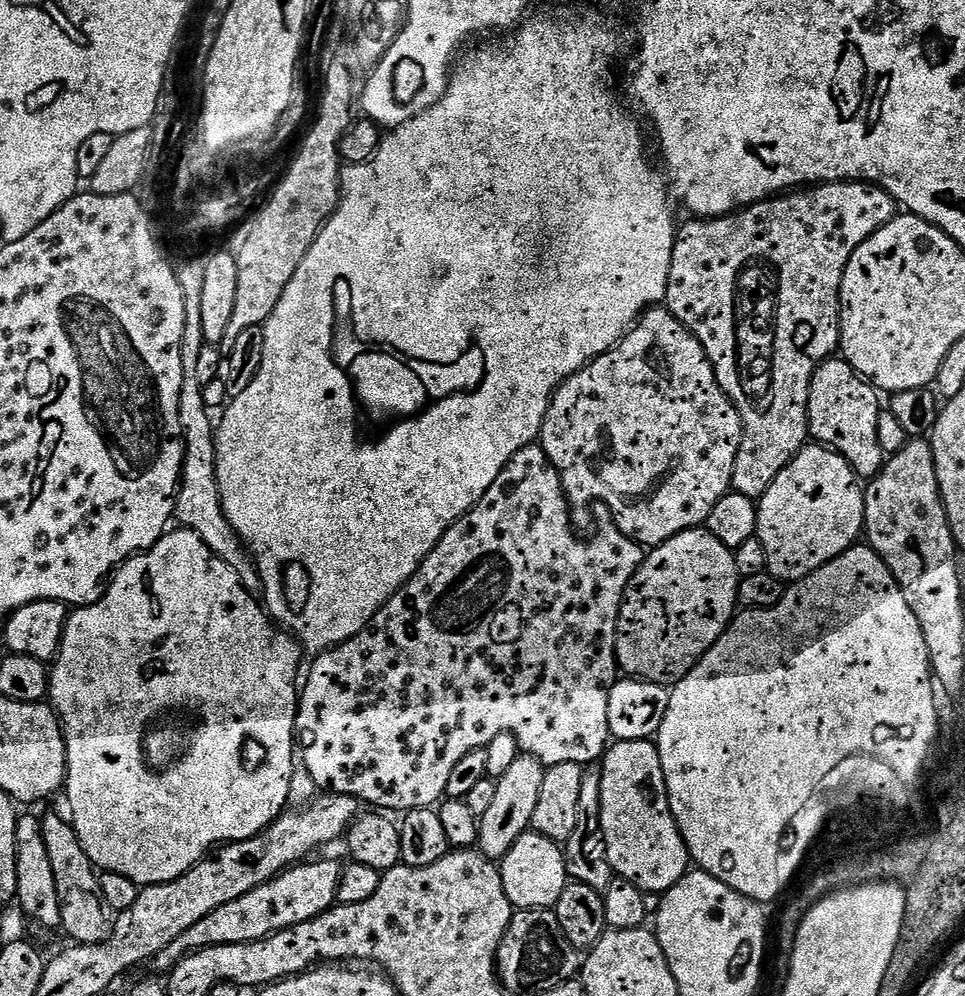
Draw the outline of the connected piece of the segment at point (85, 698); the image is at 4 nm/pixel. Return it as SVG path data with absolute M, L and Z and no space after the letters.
M180 526L180 527L177 527L177 529L178 529L178 530L177 530L177 532L175 532L175 530L169 530L169 531L167 531L167 532L165 532L165 533L164 533L164 537L162 537L162 539L160 539L160 541L159 541L159 542L158 542L158 543L156 543L156 545L155 545L155 546L154 546L154 547L153 547L153 548L149 548L149 549L147 549L147 550L145 550L145 551L143 551L143 552L141 552L141 553L139 553L139 554L137 554L137 555L134 555L134 556L132 556L132 557L130 557L130 559L128 559L128 560L126 560L126 561L123 561L123 563L121 563L121 565L120 565L120 567L119 567L119 569L118 569L118 571L117 571L117 572L116 572L116 573L115 573L115 575L113 575L113 576L112 576L112 577L111 577L111 580L110 580L110 583L109 583L109 584L108 584L108 585L107 585L107 588L106 588L106 591L105 591L105 593L104 593L104 598L103 598L103 599L102 599L102 600L99 600L99 601L98 601L98 602L94 602L94 603L93 603L93 604L84 604L84 605L83 605L83 606L80 606L80 609L78 609L78 610L77 610L77 612L76 612L76 609L75 609L75 611L73 611L73 612L72 612L72 613L71 613L71 615L69 615L69 617L68 617L68 622L67 622L67 624L66 624L66 626L65 626L65 627L64 627L64 637L63 637L63 638L62 638L62 642L61 642L61 643L60 643L60 653L58 653L58 654L57 654L57 656L56 656L56 659L55 659L55 661L54 661L54 663L53 663L53 664L52 664L52 665L51 665L51 668L50 668L50 683L49 683L49 685L48 685L48 695L49 695L49 697L50 697L50 704L51 704L51 707L53 707L53 708L55 708L55 709L56 709L56 711L57 711L57 713L58 713L58 715L59 715L59 717L60 717L60 723L61 723L61 725L62 725L62 727L63 727L63 730L64 730L64 741L65 741L65 742L66 742L66 750L67 750L67 751L68 751L68 778L67 778L67 781L66 781L66 793L67 793L67 792L68 792L68 808L69 808L69 810L70 810L70 811L72 811L72 813L70 813L70 819L71 819L71 821L72 821L72 827L73 827L73 828L75 828L75 829L76 829L76 833L77 833L77 834L78 834L78 838L79 838L79 839L80 839L80 845L81 845L81 846L82 846L82 847L84 847L84 849L85 849L85 850L86 850L86 854L87 854L87 855L88 855L88 856L89 856L89 858L90 858L90 859L91 859L91 860L92 860L92 863L93 863L93 865L95 865L95 867L96 867L96 868L97 868L97 869L100 869L100 870L103 870L103 871L106 871L106 872L117 872L117 873L118 873L118 874L122 874L122 875L123 875L123 876L125 876L125 877L126 877L126 878L130 878L130 879L131 879L131 880L132 880L132 881L134 881L134 883L136 883L136 884L137 884L137 886L147 886L147 885L150 885L150 884L169 884L169 882L170 882L170 881L171 881L171 880L176 880L176 879L178 879L178 878L179 878L179 877L180 877L180 876L181 876L181 875L182 875L182 874L186 874L186 873L187 873L187 872L188 872L188 871L190 871L190 869L191 869L191 868L194 868L194 867L196 867L196 865L197 865L197 864L199 864L199 863L200 863L200 861L201 861L201 860L203 860L203 859L205 859L205 857L207 857L207 856L208 856L208 855L209 855L209 853L211 853L211 852L212 852L212 851L213 851L213 849L215 849L215 848L216 848L216 847L217 847L217 846L223 846L223 845L225 845L225 844L231 844L231 843L232 843L232 841L233 841L233 840L248 840L248 839L250 839L250 837L251 837L251 836L257 836L257 834L259 834L259 833L260 833L260 832L263 832L263 831L264 831L264 829L266 829L266 828L269 828L269 826L271 826L271 825L272 825L272 823L274 823L274 821L276 821L276 819L278 819L278 818L279 818L279 816L281 816L281 814L282 814L282 813L283 813L283 812L284 812L284 811L285 811L285 809L287 809L287 808L288 808L288 807L289 807L289 802L288 802L288 795L289 795L289 794L290 794L290 778L291 778L291 777L292 777L292 770L293 770L293 767L294 767L294 759L293 759L293 760L292 760L292 752L293 752L293 756L294 756L294 749L295 749L295 748L296 748L296 747L297 747L297 744L298 744L298 737L297 737L297 734L296 734L296 709L297 709L297 707L298 707L298 680L297 680L297 684L296 684L296 675L298 675L298 674L299 674L299 672L300 672L300 652L301 652L301 653L302 653L302 648L301 648L301 645L300 645L300 644L299 644L299 643L298 643L298 641L297 641L297 639L296 639L296 637L295 637L295 635L292 635L292 634L289 634L289 633L288 633L288 632L287 632L287 631L285 631L285 629L284 629L284 628L283 628L283 627L280 627L280 626L277 626L277 625L276 625L276 624L275 624L275 623L274 623L274 621L273 621L273 619L272 619L272 617L271 617L271 616L269 616L269 615L268 615L268 613L267 613L267 611L266 611L266 608L265 608L265 605L264 605L264 604L263 604L263 603L261 603L261 601L260 601L260 600L259 600L259 599L257 599L257 597L256 597L256 596L255 596L255 595L253 595L253 593L250 593L250 592L248 592L248 591L247 591L247 590L246 590L246 586L242 586L242 578L238 578L238 574L237 574L237 573L236 573L236 571L235 571L235 570L234 570L234 566L226 566L226 562L222 562L222 558L218 558L218 557L217 557L217 556L216 556L216 555L215 555L215 554L213 554L213 552L212 552L212 551L211 551L211 550L210 550L210 546L206 546L206 542L205 542L205 541L204 541L204 540L203 540L203 538L201 538L201 536L199 536L199 535L198 535L198 534L194 534L194 533L193 533L193 532L191 532L191 531L190 531L190 530L189 530L189 529L188 529L188 528L186 528L186 527L183 527L183 526Z

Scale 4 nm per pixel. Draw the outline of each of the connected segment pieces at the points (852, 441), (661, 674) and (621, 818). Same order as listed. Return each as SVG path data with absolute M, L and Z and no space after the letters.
M843 358L825 360L812 376L808 391L808 430L811 439L846 458L848 465L861 478L877 476L886 459L878 442L878 418L882 411L882 400L880 404L879 398L877 389Z
M707 527L691 528L674 538L670 538L666 543L651 549L645 555L643 564L641 564L639 570L634 574L634 578L629 582L628 588L624 591L624 601L620 607L620 617L616 623L616 663L619 671L628 678L648 680L652 684L663 684L665 686L674 685L682 678L686 678L686 674L690 674L690 670L703 658L706 650L710 650L710 646L714 646L714 642L718 642L718 638L732 623L734 613L738 608L736 595L738 594L741 579L742 577L736 569L736 558L733 549L727 548L722 542L718 542L718 538L714 538L714 534L710 534Z
M618 740L605 751L599 765L602 774L600 783L600 821L606 842L606 854L613 873L619 879L634 882L646 894L663 894L690 871L688 847L670 810L666 778L662 774L660 755L652 740Z

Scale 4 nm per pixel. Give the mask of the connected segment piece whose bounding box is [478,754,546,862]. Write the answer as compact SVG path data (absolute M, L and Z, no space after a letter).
M521 755L517 758L510 770L496 780L498 790L486 809L486 814L479 817L480 838L478 841L479 851L483 852L489 860L499 862L505 854L518 842L518 838L524 835L532 827L532 815L538 806L538 790L542 790L542 778L546 768L533 756Z

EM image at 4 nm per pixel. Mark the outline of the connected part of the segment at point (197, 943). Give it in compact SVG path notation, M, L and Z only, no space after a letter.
M332 860L308 863L297 863L273 880L267 880L262 886L250 890L250 894L242 894L242 898L234 898L234 902L226 902L226 906L218 906L218 910L206 914L206 918L194 922L194 926L190 926L186 934L178 934L178 938L174 938L174 942L170 942L166 950L156 955L155 967L170 970L183 956L210 946L230 946L265 940L267 936L298 926L302 922L310 922L310 918L318 918L327 912L336 904L341 865L336 865Z

